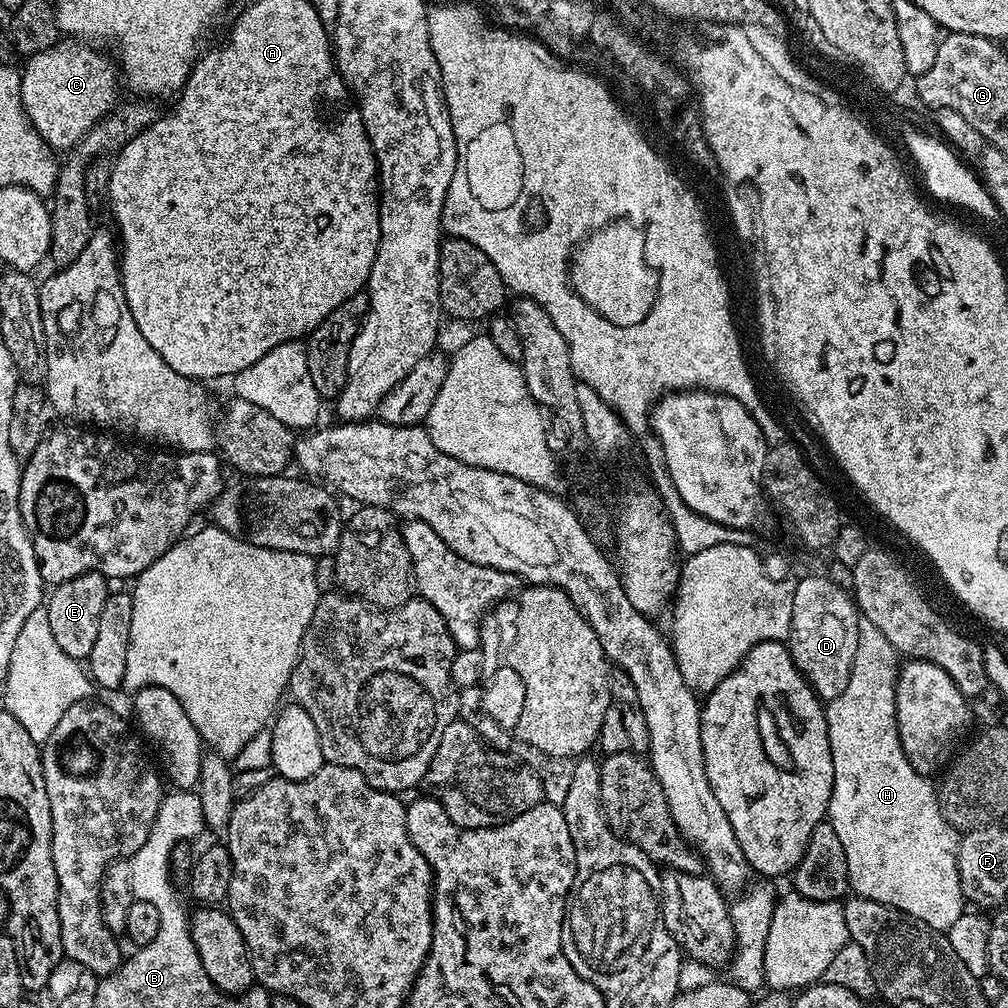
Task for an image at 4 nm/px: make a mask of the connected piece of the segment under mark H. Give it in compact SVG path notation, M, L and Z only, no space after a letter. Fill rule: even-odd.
M861 619L858 626L858 650L854 654L854 666L850 666L850 678L846 682L846 690L842 690L842 694L838 694L838 698L829 701L824 710L828 737L830 738L830 754L834 762L834 786L832 787L832 797L828 803L827 819L834 826L835 832L838 833L838 839L842 841L842 850L846 850L848 886L855 895L870 898L874 902L882 902L886 906L894 906L898 910L910 914L910 918L918 918L922 922L926 922L926 926L947 933L948 928L954 926L954 922L958 922L958 918L966 911L962 882L958 878L958 858L956 857L960 849L961 833L957 832L954 826L950 826L950 822L946 822L940 804L936 801L937 785L931 784L933 781L929 777L914 770L914 766L910 766L910 762L902 750L898 722L896 721L896 677L898 675L896 660L898 661L898 654L894 650L894 646L890 646L890 642L886 642L886 634L882 634L882 630L878 630L878 626L874 626L874 622Z

